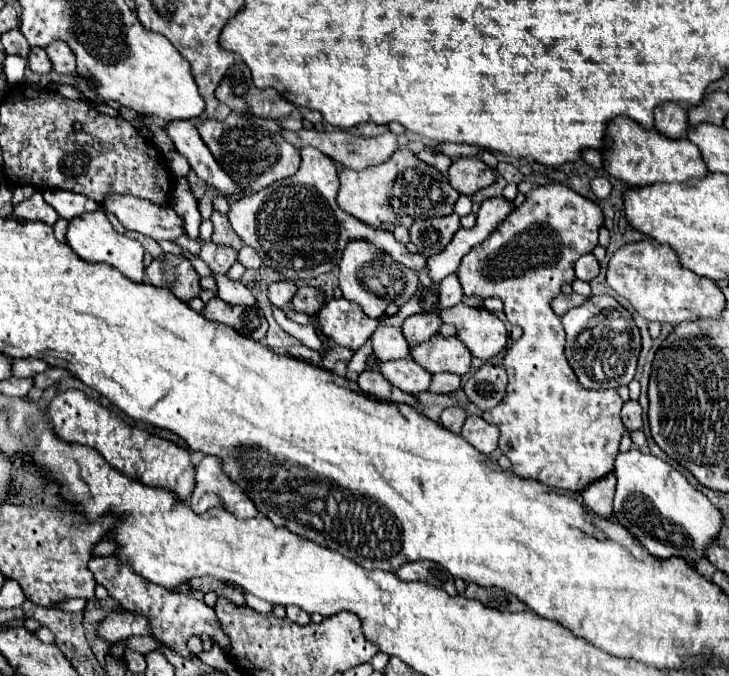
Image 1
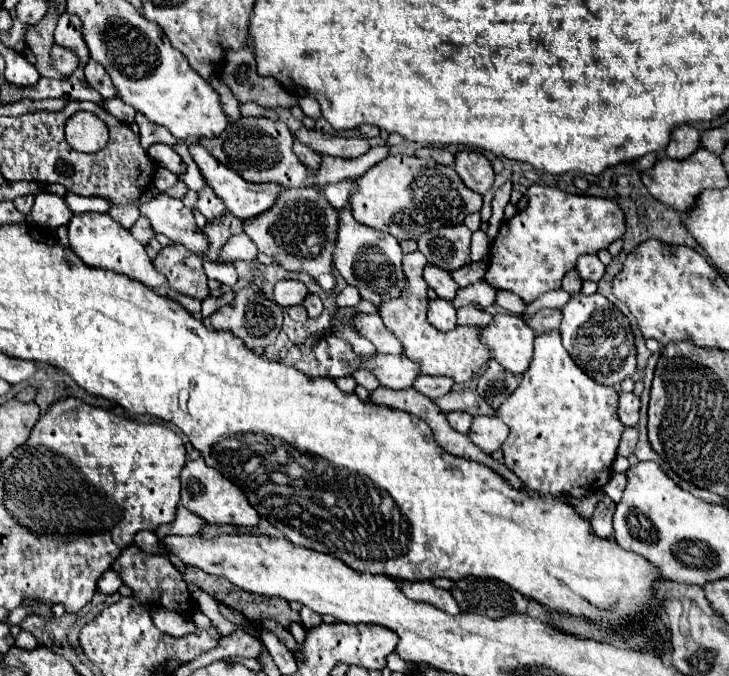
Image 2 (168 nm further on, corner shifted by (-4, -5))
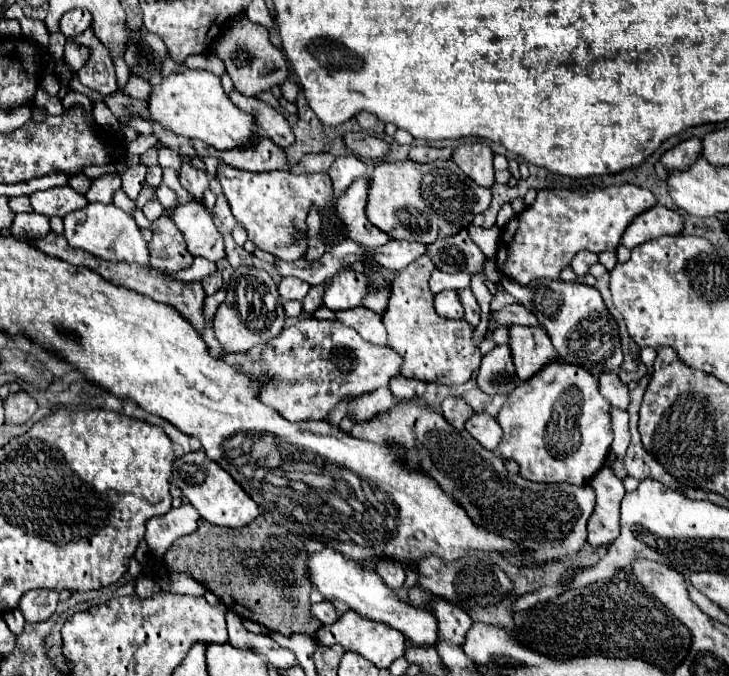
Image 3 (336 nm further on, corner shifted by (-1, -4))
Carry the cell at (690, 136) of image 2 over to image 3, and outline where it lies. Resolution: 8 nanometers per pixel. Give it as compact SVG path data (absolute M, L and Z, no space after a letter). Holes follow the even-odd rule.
M692 137L688 141L682 141L674 149L666 151L660 161L668 171L684 171L686 167L692 167L696 163L700 151L702 151L702 143L696 137Z

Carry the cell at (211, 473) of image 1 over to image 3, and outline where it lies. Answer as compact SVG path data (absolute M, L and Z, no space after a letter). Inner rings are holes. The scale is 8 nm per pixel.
M202 449L190 451L174 461L172 481L180 487L182 495L194 505L200 517L206 519L208 523L222 527L242 527L254 521L254 517L258 517L260 513L258 503L252 497L248 497L246 491L216 461L208 459Z

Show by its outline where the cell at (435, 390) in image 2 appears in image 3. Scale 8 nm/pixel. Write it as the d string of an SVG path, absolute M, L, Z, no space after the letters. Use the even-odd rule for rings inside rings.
M396 375L394 379L390 379L388 387L396 399L414 399L414 397L422 397L426 383L416 381L416 379L404 379Z

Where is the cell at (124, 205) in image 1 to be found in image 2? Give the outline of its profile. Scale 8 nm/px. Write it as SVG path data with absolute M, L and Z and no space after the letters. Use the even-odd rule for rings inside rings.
M157 192L149 202L139 206L155 234L167 236L171 242L183 244L187 250L203 254L207 250L207 238L197 228L193 212L165 192Z

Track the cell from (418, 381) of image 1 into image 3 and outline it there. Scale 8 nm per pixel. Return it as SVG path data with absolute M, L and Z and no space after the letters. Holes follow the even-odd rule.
M304 317L284 327L276 337L268 339L260 357L264 361L260 373L264 387L258 391L258 399L292 423L326 419L344 397L354 399L388 387L390 377L398 375L398 367L402 365L402 357L396 351L364 341L344 323L314 317Z

